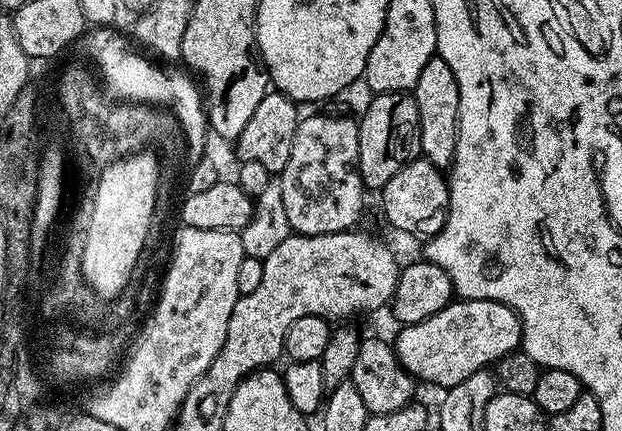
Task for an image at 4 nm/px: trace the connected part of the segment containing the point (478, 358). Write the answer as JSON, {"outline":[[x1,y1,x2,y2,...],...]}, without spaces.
{"outline":[[454,299,442,311,430,315,430,319,422,319,422,323,405,325,399,330,401,333,394,340,396,357,402,367,417,382,429,381,432,385,441,385,441,390,453,389,462,379,470,379,470,375,487,370,495,366,506,355,517,352,521,348,520,316,510,306,503,305,490,299]]}

